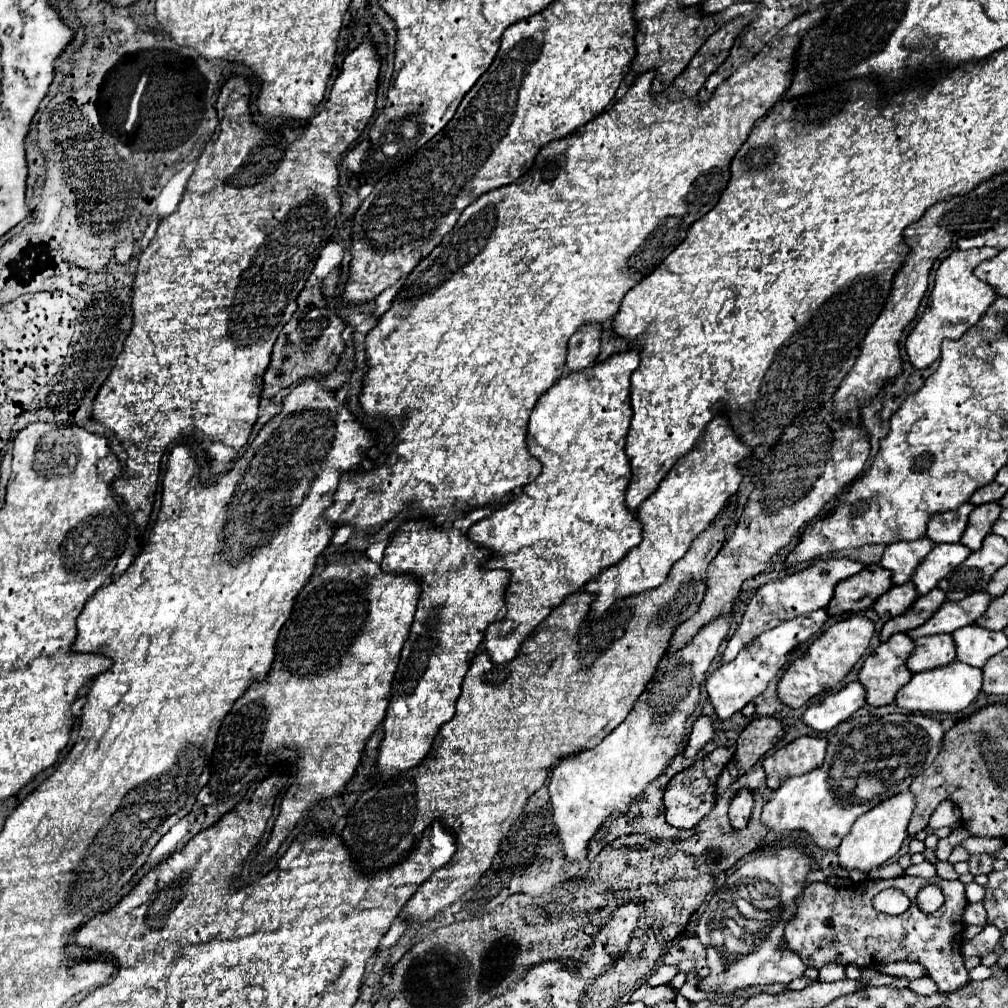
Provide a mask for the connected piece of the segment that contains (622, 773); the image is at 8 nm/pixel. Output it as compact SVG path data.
M729 612L717 616L701 628L701 632L685 648L663 658L657 674L637 698L629 716L601 744L563 758L553 770L553 778L549 782L553 824L569 862L585 860L587 844L599 830L601 822L613 812L625 814L631 802L643 794L647 784L665 772L677 754L679 744L685 740L685 722L695 710L699 686L707 676L719 644L727 636L729 624Z

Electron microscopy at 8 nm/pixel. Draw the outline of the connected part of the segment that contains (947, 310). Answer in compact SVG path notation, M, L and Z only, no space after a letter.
M975 248L975 250L955 250L949 258L941 262L935 274L935 288L931 292L931 308L921 316L921 320L915 324L911 334L905 340L905 350L909 356L909 362L913 364L915 370L923 370L931 366L939 354L941 354L941 340L951 338L957 340L961 338L971 326L979 322L979 316L985 314L985 310L993 304L995 300L995 290L981 282L975 274L973 268L981 264L987 258L997 256L997 248Z

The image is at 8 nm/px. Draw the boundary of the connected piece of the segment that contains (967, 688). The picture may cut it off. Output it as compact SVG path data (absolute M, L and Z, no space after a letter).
M959 660L945 664L941 668L933 668L933 670L925 670L919 674L913 674L913 678L897 692L895 696L895 704L907 712L921 712L921 714L929 714L929 712L961 712L965 710L981 692L981 680L983 674L979 668L967 666Z

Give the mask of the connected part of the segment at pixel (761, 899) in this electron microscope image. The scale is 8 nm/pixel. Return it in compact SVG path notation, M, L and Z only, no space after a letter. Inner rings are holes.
M795 844L791 846L781 846L773 854L761 854L755 856L753 860L745 862L741 870L735 874L729 886L717 890L711 900L707 902L707 908L699 916L697 922L697 938L707 946L707 962L711 974L701 980L699 990L709 990L715 988L719 992L735 992L739 988L747 986L767 986L767 984L789 984L795 978L801 978L807 966L797 954L783 950L783 930L787 926L787 920L795 914L797 904L795 898L803 892L803 882L809 874L809 858L803 854L801 848ZM741 904L753 906L761 916L767 916L765 920L749 920L741 912Z

